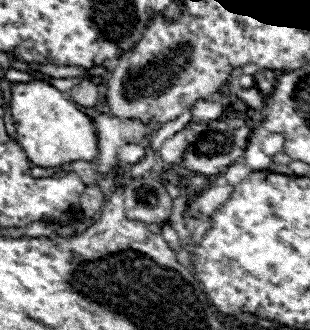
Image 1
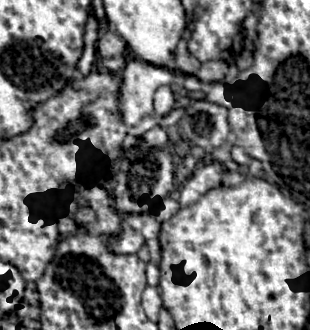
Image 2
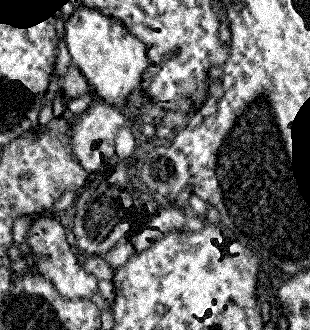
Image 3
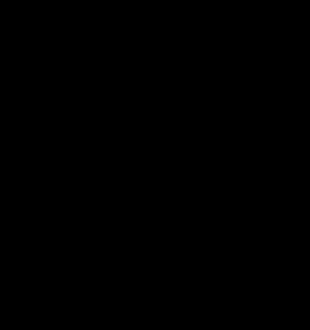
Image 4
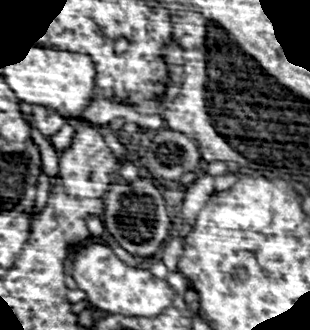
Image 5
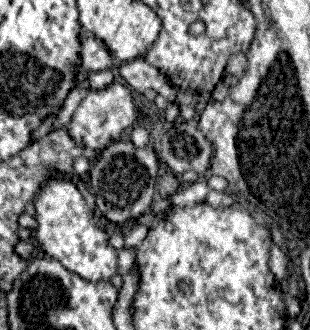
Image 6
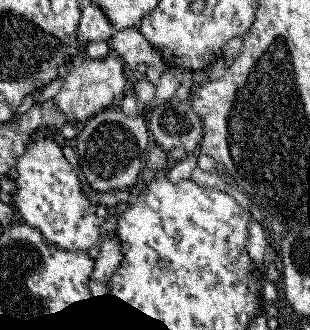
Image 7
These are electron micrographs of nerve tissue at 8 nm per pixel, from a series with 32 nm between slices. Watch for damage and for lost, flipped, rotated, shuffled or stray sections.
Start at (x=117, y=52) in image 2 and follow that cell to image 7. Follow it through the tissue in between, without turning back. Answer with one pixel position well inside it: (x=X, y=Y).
(x=93, y=26)

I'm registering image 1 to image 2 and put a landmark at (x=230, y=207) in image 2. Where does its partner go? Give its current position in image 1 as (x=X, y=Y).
(x=225, y=236)

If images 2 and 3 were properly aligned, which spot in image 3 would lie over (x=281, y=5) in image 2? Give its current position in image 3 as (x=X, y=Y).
(x=245, y=54)

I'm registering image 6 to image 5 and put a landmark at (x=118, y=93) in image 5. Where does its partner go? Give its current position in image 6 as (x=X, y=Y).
(x=168, y=68)

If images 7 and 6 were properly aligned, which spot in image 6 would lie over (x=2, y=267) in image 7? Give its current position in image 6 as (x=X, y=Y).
(x=24, y=304)

